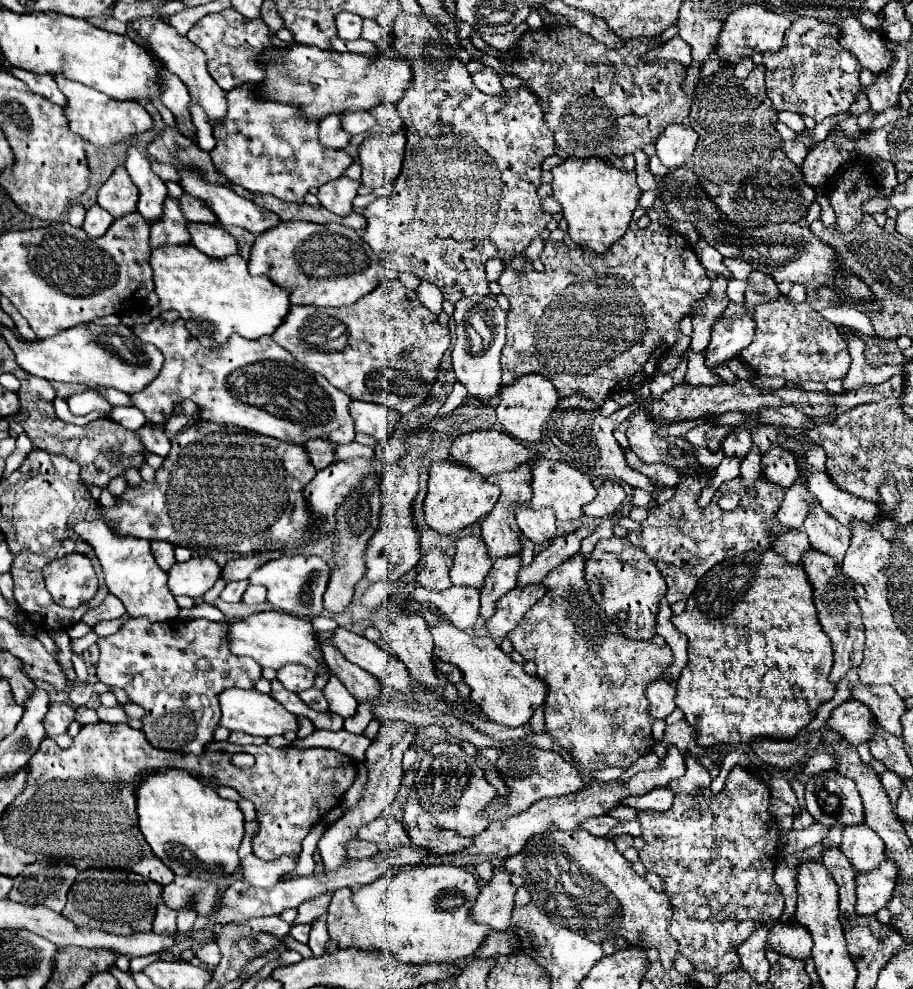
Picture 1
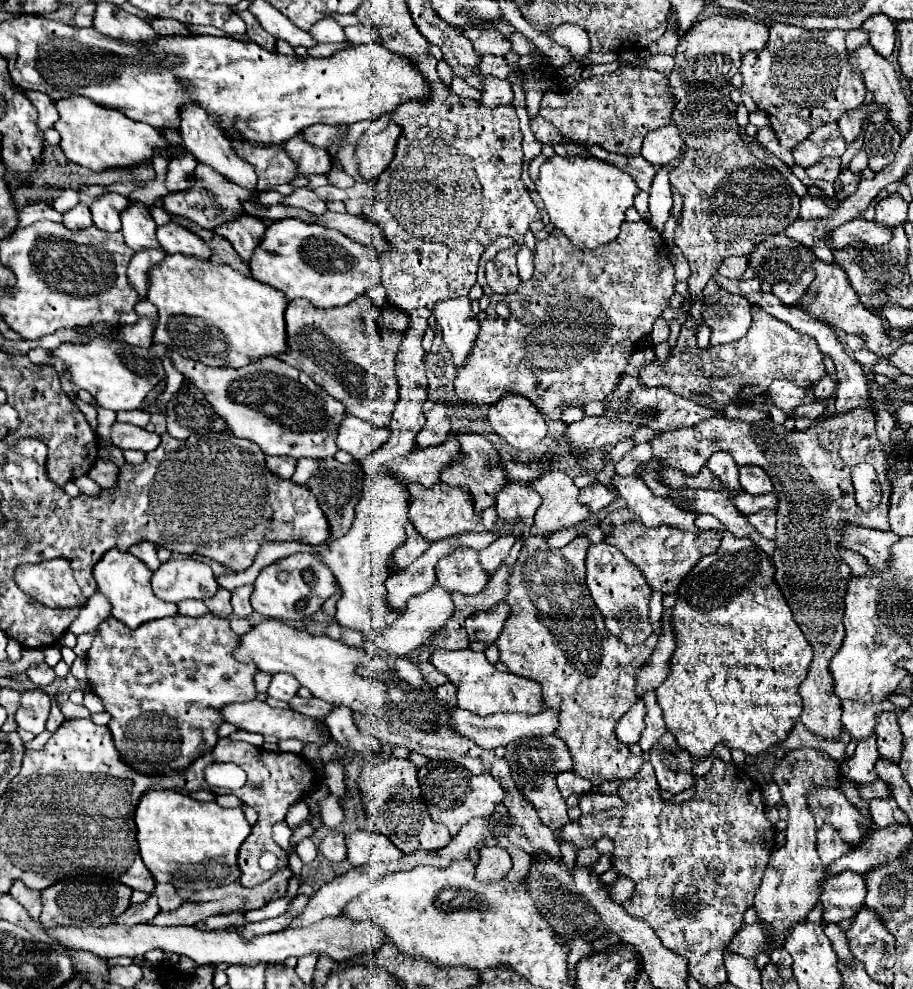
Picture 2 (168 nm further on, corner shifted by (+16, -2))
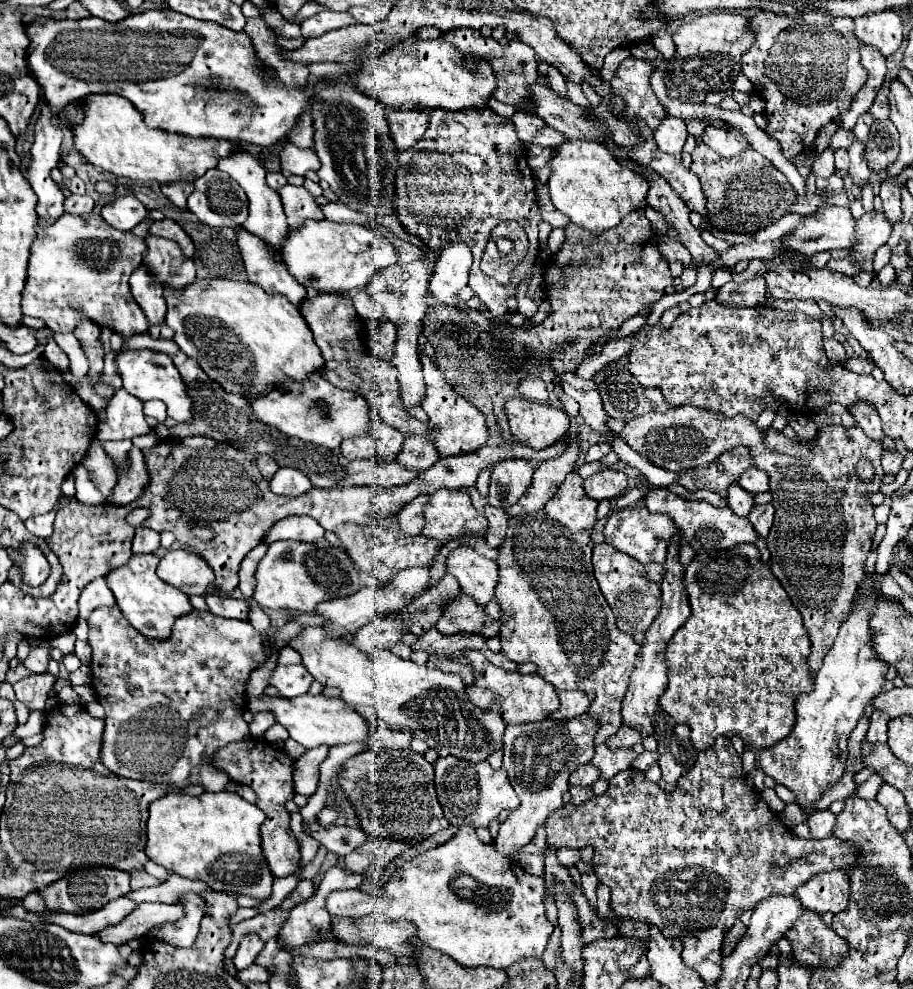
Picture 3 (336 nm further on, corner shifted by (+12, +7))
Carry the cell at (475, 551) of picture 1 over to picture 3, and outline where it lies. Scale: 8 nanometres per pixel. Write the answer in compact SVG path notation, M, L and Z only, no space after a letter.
M456 547L448 555L448 573L454 575L466 595L470 595L480 607L486 607L494 597L498 583L498 565L492 559L478 555L472 547Z

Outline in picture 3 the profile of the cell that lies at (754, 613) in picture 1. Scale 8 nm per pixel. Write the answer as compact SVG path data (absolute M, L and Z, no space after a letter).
M740 545L740 547L732 547L728 551L722 551L720 555L696 555L694 561L686 567L686 579L684 579L688 597L690 597L690 607L692 607L692 615L688 617L688 621L672 635L672 639L666 645L666 665L668 665L668 687L660 697L660 707L674 717L676 723L684 723L690 727L690 741L698 751L706 751L718 735L724 737L742 737L744 743L748 743L750 747L772 747L772 743L778 743L780 739L784 739L788 735L788 731L792 731L792 723L796 719L794 711L792 711L792 703L796 701L796 695L802 691L812 691L812 675L808 671L808 655L810 655L810 643L808 643L808 633L802 627L802 619L800 613L792 607L786 591L780 587L780 581L772 575L770 567L766 563L760 561L760 551L756 545Z

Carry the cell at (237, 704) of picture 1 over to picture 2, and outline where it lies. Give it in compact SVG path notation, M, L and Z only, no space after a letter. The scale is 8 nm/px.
M250 700L250 702L236 702L236 704L226 704L222 710L222 718L224 722L236 726L238 730L246 730L246 732L254 732L254 734L262 734L262 736L274 736L278 740L288 740L288 738L298 738L300 742L318 742L318 744L326 744L330 740L330 736L322 736L322 728L318 728L314 718L308 718L300 712L294 712L290 708L286 710L278 710L278 708L270 708L266 702L260 700Z

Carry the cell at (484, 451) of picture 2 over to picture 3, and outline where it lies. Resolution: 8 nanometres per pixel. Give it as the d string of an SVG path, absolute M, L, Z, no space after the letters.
M420 353L420 363L422 364L426 384L426 395L420 401L420 407L428 415L428 427L430 427L428 431L436 435L438 453L442 457L462 455L462 453L470 453L470 451L476 451L478 447L486 445L488 427L486 427L484 415L470 401L466 401L462 395L458 395L452 389L452 385L446 383L444 375L440 373L436 364L424 353Z

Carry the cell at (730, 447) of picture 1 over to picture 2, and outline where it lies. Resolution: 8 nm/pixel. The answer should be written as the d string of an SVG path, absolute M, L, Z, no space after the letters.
M716 452L712 454L712 460L708 460L706 464L720 480L722 484L726 484L732 492L740 490L740 484L738 484L738 466L736 462L732 460L732 456L728 456L726 452Z

